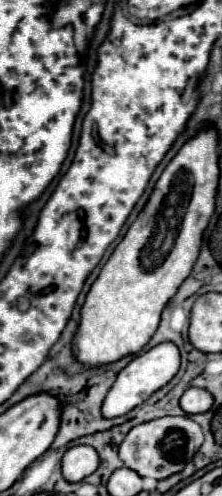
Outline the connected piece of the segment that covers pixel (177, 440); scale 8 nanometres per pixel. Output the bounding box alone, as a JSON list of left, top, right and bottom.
[119,416,203,480]

